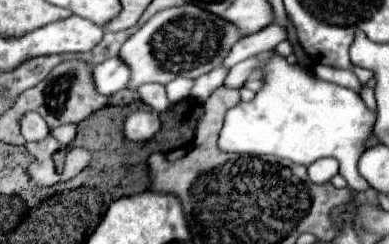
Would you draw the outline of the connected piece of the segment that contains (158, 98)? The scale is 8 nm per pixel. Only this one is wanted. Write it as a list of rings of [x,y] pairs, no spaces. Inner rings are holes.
[[[144,84],[138,88],[142,102],[146,102],[154,112],[166,112],[170,110],[174,104],[168,100],[164,86],[160,84]]]

